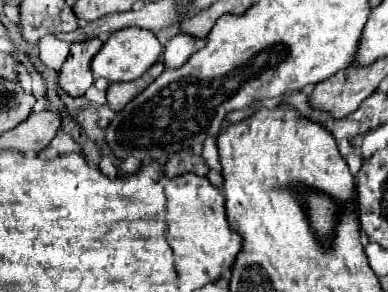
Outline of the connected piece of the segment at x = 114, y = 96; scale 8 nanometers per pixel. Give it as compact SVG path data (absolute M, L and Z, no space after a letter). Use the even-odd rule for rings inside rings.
M159 59L159 63L153 65L153 69L149 69L141 79L135 79L133 83L113 83L107 89L107 105L113 109L113 113L123 111L129 101L133 101L153 79L157 79L163 73L163 69L165 67Z

